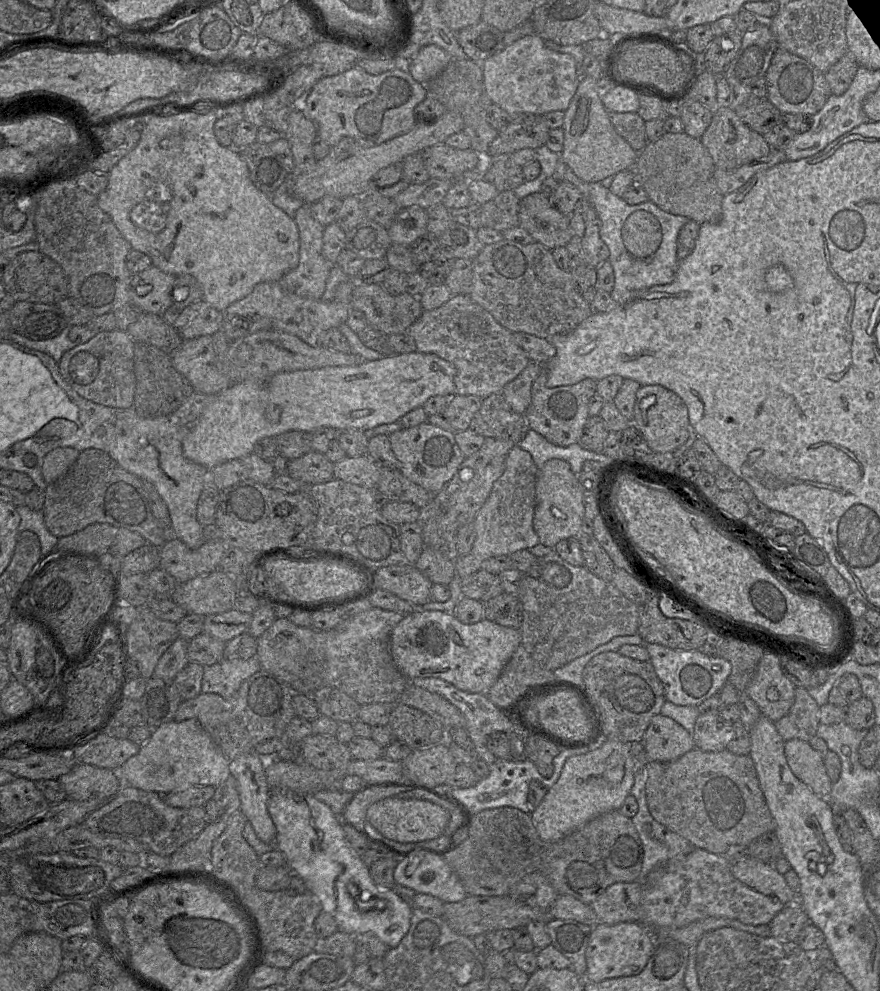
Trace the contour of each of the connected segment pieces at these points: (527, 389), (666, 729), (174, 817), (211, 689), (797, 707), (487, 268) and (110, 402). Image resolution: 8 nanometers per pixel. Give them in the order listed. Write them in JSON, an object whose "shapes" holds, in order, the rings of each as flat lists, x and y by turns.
{"shapes":[[[530,361,524,370,502,389,501,394,504,400,514,412,525,414,531,403,532,384,542,367,542,364]],[[661,714,654,716,650,721,642,743,648,762,672,762,695,748,691,734,673,719]],[[125,784,115,796,89,814,82,825,96,835,131,839,144,845,146,851,170,857,202,832,206,826,206,812,204,807,170,807,162,795]],[[256,655,248,659,222,659,204,667,201,683,202,693,213,693,224,699,235,695,243,681,260,671]],[[806,688,795,689,795,700,789,712,775,722,777,732,784,742,799,739,809,742,816,736,820,724,820,706]],[[503,239,485,245,473,259,473,277,468,295,512,333,524,332,544,339,572,331,593,312,590,303,579,292,572,272,561,269,553,258,552,250,535,241,520,244]],[[120,330,96,333,89,341,74,346,63,354,57,364,64,381,81,397,92,402,117,409,133,407,136,379,134,373,135,341]]]}

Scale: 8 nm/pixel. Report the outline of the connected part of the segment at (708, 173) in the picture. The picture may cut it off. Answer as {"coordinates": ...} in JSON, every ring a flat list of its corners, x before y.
{"coordinates":[[681,132,664,133,658,140,648,142,639,152,631,170,635,174,635,183,647,192,649,200,660,209,703,224,718,220,722,213,724,195,714,179,715,168,714,161,701,140]]}

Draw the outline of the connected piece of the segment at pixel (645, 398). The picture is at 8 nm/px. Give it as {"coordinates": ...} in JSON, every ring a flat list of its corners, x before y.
{"coordinates":[[642,385,637,393,632,424,654,452,673,453,690,435,688,409,673,391,661,385]]}

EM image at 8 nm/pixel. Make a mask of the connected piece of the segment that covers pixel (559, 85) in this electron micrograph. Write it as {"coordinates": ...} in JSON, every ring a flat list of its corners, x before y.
{"coordinates":[[538,34,526,35,481,62,486,92,492,101,511,115,546,115,553,111,565,112,579,85,575,59,567,53,548,48]]}

